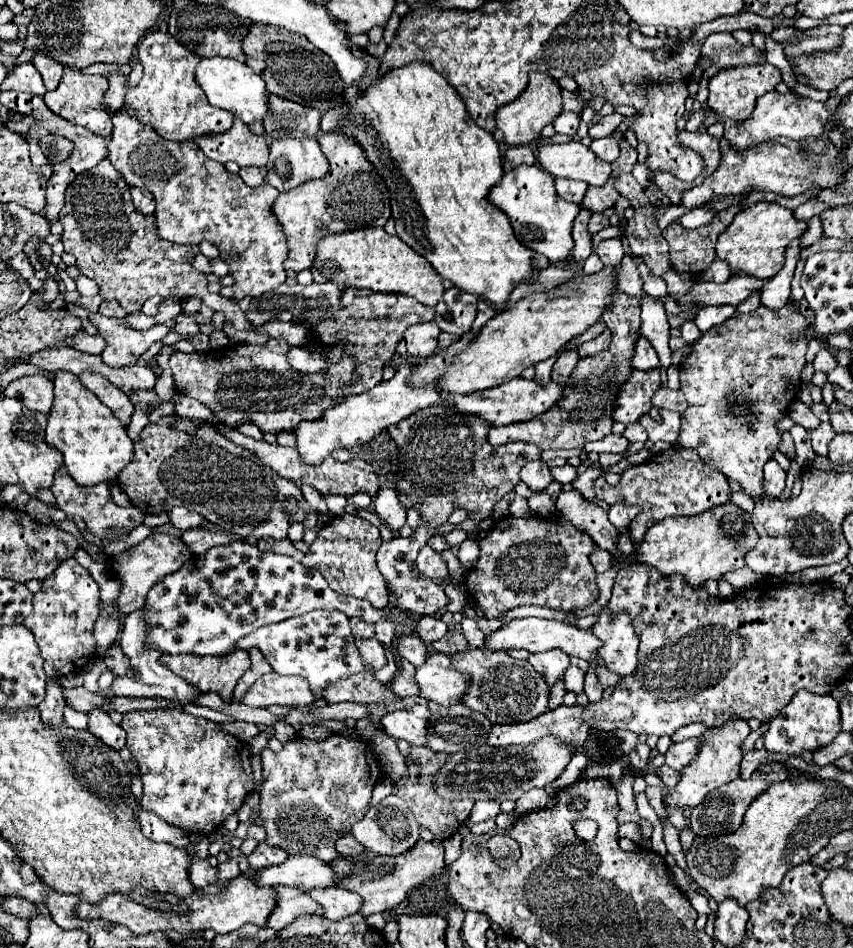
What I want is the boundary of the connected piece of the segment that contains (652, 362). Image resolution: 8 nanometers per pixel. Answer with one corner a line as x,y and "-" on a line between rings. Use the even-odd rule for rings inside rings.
639,337
637,339
637,345
635,345
635,353
631,357
631,365
635,369
653,369
653,367
659,367
659,357
653,349
653,345
645,339
645,337

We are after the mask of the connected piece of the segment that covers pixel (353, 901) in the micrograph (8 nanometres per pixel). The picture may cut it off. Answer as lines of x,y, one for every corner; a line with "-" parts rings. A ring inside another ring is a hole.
339,887
311,889
307,891
307,895
323,907
323,917
329,921
339,921
347,915
353,915
361,907
361,897
357,897
357,893
351,893

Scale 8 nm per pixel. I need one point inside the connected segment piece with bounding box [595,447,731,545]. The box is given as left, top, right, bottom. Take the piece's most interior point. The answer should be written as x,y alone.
676,482

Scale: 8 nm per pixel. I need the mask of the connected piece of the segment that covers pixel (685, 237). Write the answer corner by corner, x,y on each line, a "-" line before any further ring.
729,207
729,209
723,209
719,211
719,215
703,225
703,227
697,227
697,229
685,229
681,227
679,223
671,223
665,231
663,231
663,237
669,241
669,259
673,261
673,269
677,273
701,273
705,271
713,261
715,261
715,243
717,243
717,237
719,233
731,225
733,217
741,211
741,207

